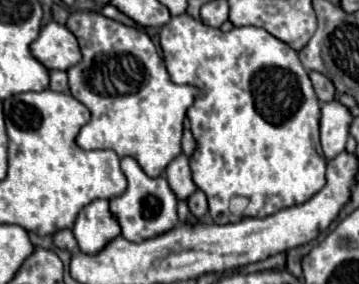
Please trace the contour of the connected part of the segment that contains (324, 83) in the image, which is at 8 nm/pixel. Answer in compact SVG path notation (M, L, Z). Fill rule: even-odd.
M309 71L309 77L311 77L313 89L315 89L315 95L319 97L319 101L329 101L335 97L335 85L327 75L323 75L319 71Z

